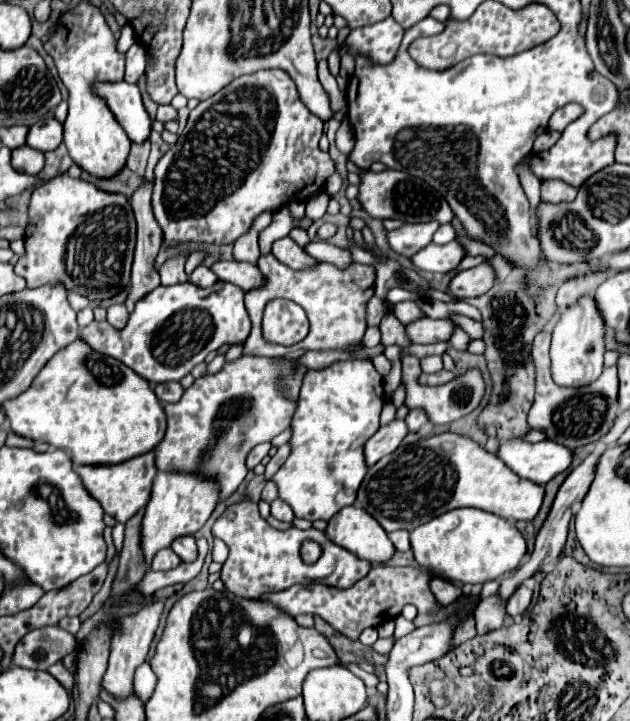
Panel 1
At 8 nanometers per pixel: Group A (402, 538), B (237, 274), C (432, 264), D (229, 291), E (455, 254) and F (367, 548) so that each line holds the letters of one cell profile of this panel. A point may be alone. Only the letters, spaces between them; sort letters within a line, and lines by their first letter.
A
B
C E
D
F

